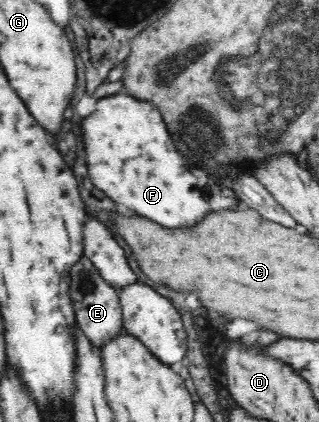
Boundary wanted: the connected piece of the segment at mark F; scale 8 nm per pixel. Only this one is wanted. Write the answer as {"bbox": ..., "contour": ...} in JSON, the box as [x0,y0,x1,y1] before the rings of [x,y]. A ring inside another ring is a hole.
{"bbox":[79,92,244,227],"contour":[[[121,92],[100,98],[96,111],[79,120],[91,181],[110,199],[126,205],[138,215],[164,227],[188,227],[210,211],[244,207],[228,184],[184,161],[172,145],[164,118],[153,103]]]}

